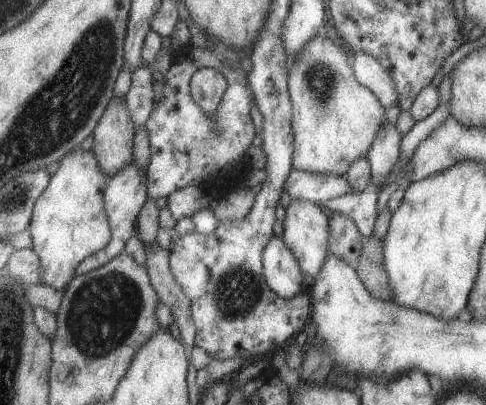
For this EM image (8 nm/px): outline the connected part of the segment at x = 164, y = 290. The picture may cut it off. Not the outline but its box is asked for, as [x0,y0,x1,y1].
[143,243,194,348]

